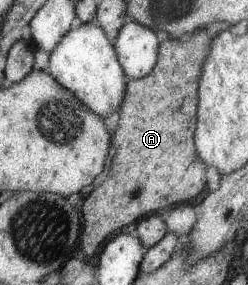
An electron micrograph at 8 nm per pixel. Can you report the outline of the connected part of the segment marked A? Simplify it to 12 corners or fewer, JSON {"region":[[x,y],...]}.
{"region":[[202,29],[161,43],[119,109],[80,250],[206,187]]}

